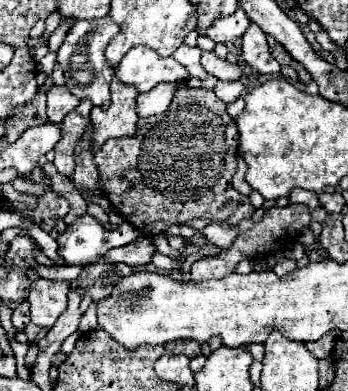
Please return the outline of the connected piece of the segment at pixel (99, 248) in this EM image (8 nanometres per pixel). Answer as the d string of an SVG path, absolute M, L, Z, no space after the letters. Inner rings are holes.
M85 212L59 236L59 256L71 266L87 266L101 258L107 250L125 246L137 236L139 230L133 224L123 222L115 230L107 230Z

